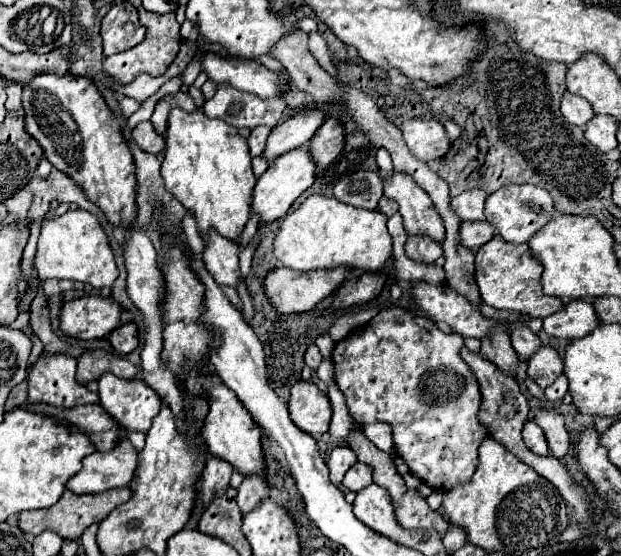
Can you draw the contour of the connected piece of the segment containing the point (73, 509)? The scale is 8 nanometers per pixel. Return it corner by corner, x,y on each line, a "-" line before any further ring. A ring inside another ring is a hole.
113,488
109,492
101,492
101,494
73,494
71,490
65,490
65,494
61,496
61,500
57,504
53,504
51,508
45,510
31,510
31,512
21,512
19,514
19,528
25,534
31,536
39,536
45,530
57,532
63,538
69,540
79,540
79,536
83,534
83,530
95,522
101,522
113,508
117,508
119,504
127,502
131,496
129,488

